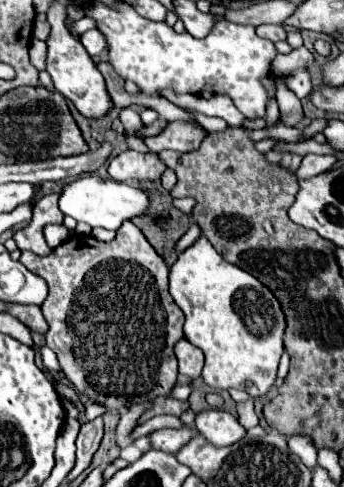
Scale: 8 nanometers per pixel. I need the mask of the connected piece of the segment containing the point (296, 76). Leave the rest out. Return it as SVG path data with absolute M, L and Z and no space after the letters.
M299 69L299 71L295 71L293 75L289 75L287 87L289 87L299 99L309 97L309 95L311 95L311 79L309 79L309 71Z

